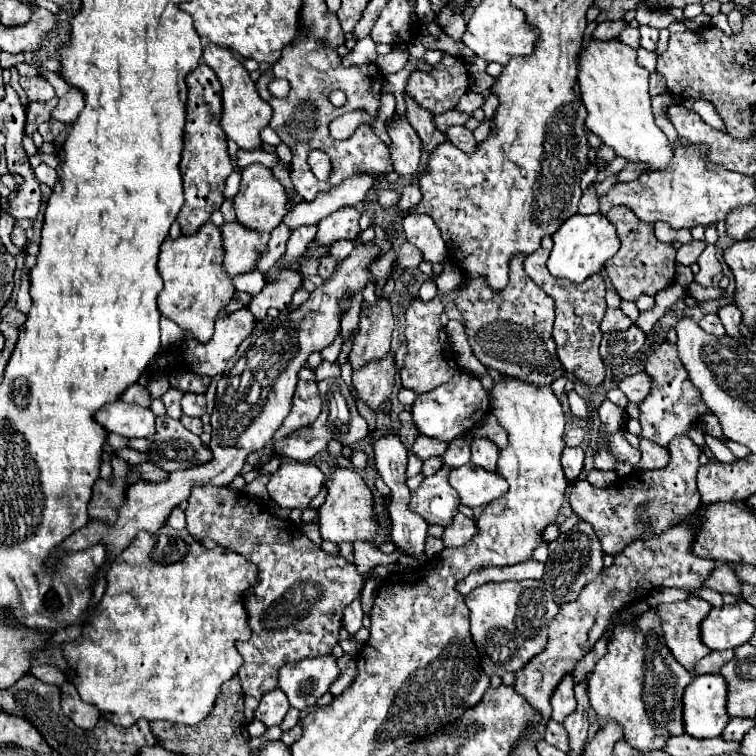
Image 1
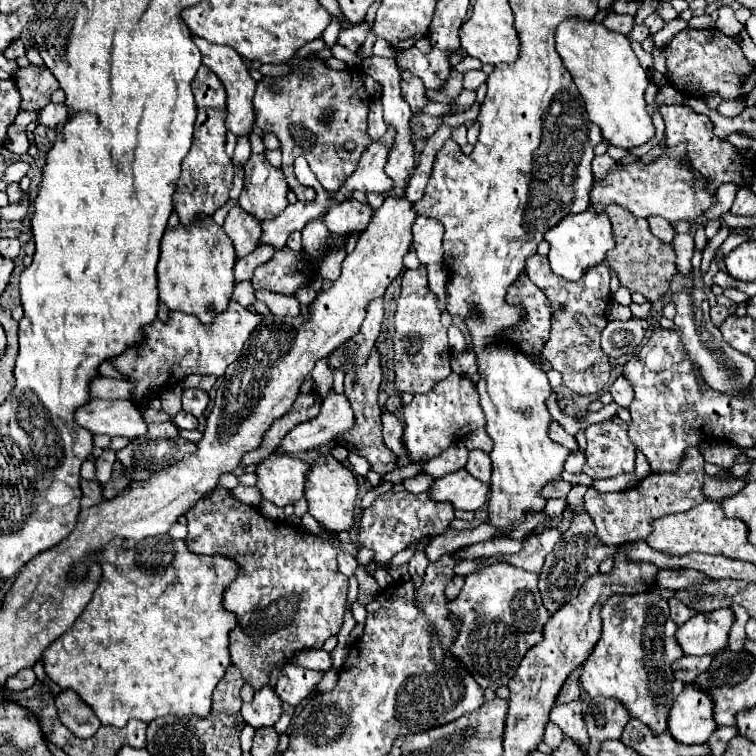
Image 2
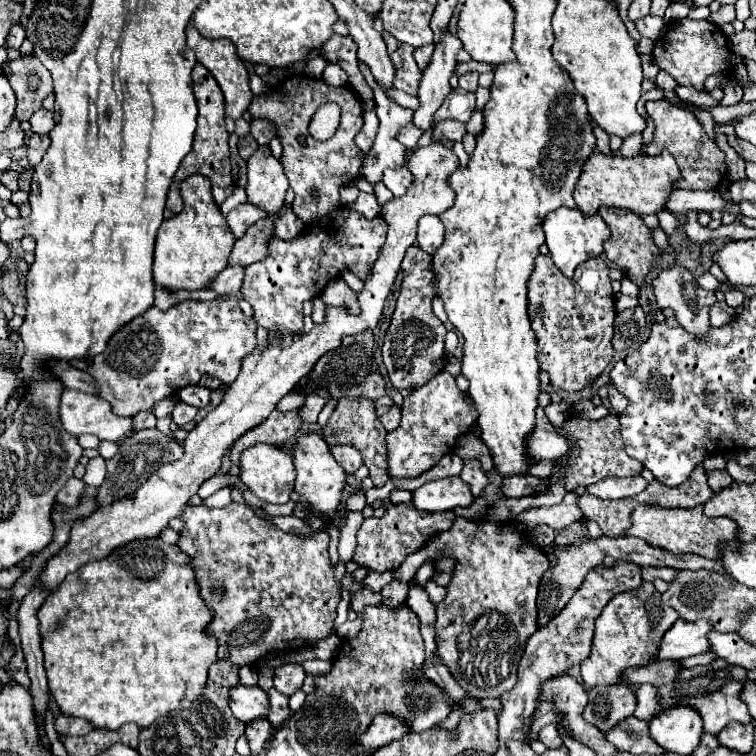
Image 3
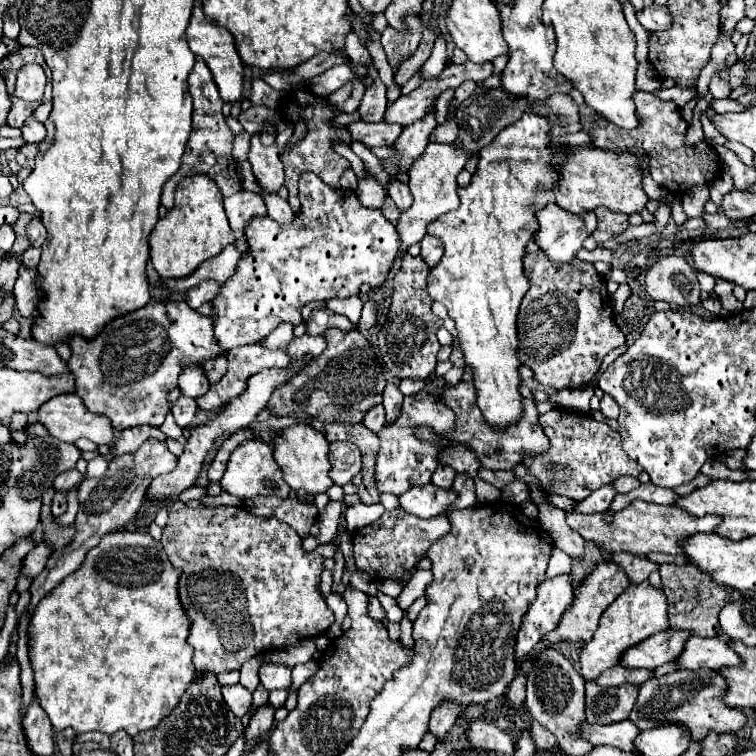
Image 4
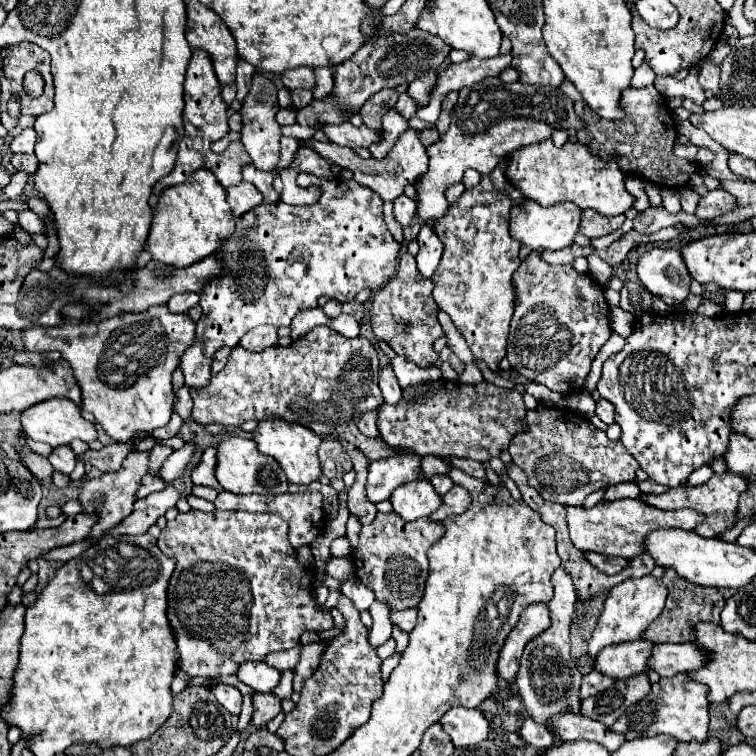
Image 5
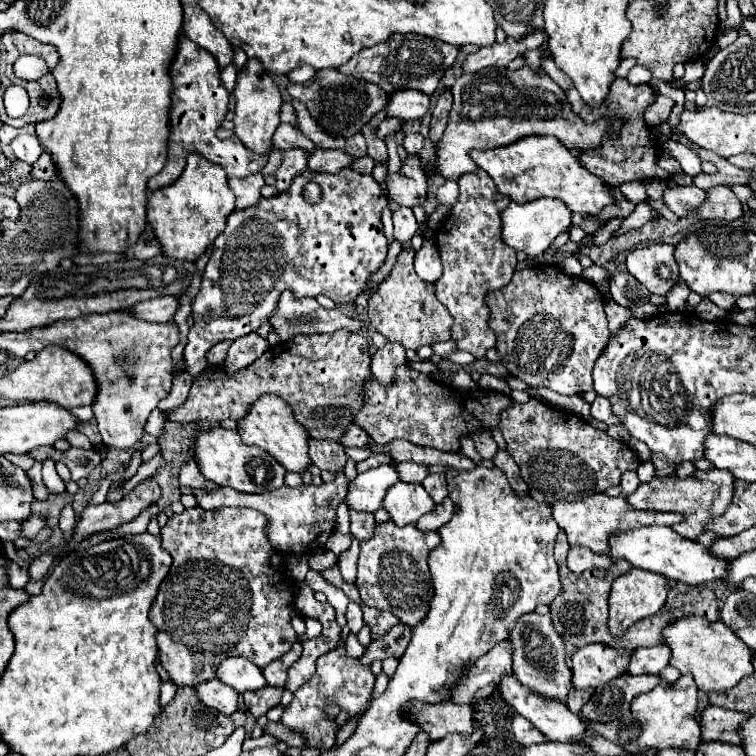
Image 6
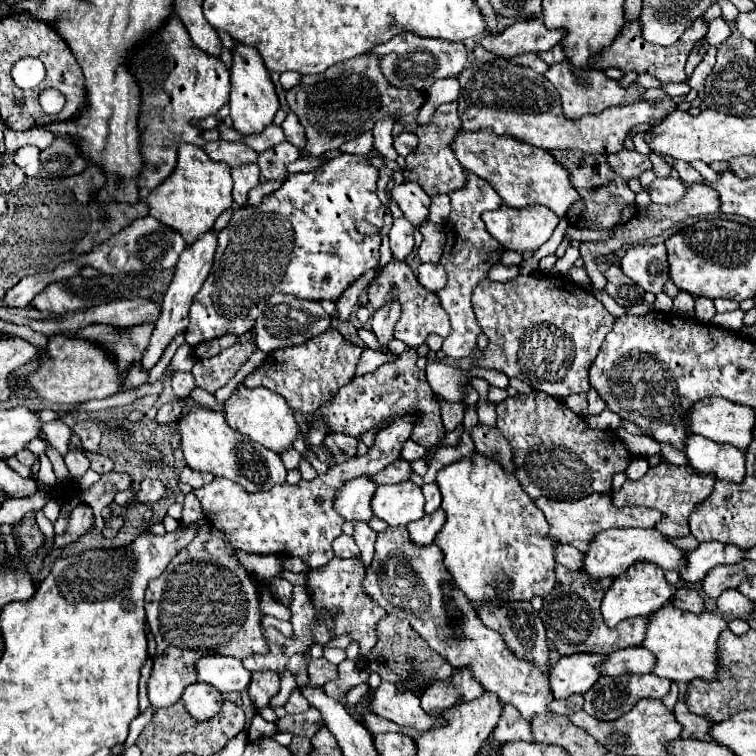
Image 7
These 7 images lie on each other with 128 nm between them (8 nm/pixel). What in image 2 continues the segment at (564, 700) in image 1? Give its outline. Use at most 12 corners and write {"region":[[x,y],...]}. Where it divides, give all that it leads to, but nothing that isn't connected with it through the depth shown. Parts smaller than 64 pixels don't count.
{"region":[[582,702],[556,704],[550,720],[560,726],[564,736],[582,748],[588,734],[582,718]]}

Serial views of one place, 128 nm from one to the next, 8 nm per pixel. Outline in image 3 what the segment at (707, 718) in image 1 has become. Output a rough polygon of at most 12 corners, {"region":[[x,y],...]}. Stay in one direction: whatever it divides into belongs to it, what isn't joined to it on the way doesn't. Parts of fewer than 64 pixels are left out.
{"region":[[668,708],[650,720],[666,752],[692,754],[702,738],[694,708]]}

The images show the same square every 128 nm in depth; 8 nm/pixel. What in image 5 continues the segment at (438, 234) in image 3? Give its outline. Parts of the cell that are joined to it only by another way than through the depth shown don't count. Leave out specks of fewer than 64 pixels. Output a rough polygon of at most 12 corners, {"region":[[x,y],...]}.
{"region":[[424,224],[418,234],[418,270],[430,278],[442,258],[442,242]]}

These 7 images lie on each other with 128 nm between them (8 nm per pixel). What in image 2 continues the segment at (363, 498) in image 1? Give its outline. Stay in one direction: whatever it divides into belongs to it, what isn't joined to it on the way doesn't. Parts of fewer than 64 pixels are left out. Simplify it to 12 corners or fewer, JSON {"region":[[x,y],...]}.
{"region":[[334,456],[308,472],[308,512],[330,532],[354,528],[358,480]]}

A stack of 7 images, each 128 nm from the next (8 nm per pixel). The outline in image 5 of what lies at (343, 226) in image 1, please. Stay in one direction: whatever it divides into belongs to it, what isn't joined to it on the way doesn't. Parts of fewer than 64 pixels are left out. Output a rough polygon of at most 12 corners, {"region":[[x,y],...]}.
{"region":[[408,128],[382,158],[306,140],[384,202],[428,170],[420,130]]}

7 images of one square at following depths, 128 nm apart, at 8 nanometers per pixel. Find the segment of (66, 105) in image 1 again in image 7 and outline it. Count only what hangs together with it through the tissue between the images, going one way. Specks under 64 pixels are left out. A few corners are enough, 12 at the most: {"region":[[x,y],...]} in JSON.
{"region":[[22,146],[14,152],[14,164],[28,178],[38,174],[40,150]]}

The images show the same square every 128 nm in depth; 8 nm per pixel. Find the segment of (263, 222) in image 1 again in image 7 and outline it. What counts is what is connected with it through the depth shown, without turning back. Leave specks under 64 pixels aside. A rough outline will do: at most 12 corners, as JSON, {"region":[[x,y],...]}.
{"region":[[236,44],[230,118],[242,136],[280,110],[256,48]]}

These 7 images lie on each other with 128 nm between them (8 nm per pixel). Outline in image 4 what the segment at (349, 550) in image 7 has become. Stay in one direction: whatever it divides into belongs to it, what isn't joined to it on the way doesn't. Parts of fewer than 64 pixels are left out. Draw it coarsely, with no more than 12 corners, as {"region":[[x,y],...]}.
{"region":[[238,506],[170,512],[162,546],[200,672],[334,622],[332,544]]}

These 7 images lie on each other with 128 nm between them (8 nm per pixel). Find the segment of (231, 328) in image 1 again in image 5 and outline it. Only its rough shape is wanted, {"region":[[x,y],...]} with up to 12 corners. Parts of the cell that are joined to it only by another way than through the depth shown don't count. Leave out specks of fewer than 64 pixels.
{"region":[[156,306],[24,330],[58,350],[84,412],[118,442],[172,414],[172,374],[196,342]]}

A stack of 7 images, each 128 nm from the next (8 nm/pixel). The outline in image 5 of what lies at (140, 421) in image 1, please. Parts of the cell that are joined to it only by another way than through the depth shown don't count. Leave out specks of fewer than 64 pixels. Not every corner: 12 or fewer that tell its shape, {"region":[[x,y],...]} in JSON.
{"region":[[68,398],[20,414],[28,438],[52,448],[98,440],[96,424]]}

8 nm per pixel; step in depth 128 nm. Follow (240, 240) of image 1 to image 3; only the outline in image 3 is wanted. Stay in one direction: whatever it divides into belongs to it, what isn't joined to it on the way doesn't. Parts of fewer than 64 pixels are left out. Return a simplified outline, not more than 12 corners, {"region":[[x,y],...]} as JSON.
{"region":[[240,204],[226,216],[234,238],[244,236],[266,216],[252,204]]}

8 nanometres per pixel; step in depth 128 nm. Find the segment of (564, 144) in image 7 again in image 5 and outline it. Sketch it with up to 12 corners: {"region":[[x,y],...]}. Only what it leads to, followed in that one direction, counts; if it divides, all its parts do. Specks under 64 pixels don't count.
{"region":[[462,88],[416,180],[418,218],[448,214],[466,168],[492,172],[556,128],[584,128],[560,88]]}

